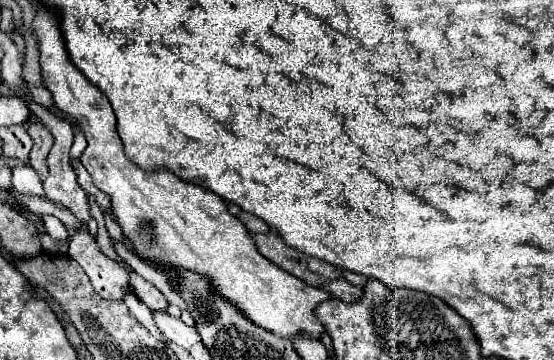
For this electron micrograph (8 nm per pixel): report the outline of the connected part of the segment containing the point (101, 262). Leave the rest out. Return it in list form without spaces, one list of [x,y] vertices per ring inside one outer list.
[[[80,230],[70,238],[68,256],[74,258],[88,274],[94,290],[108,300],[122,300],[124,292],[130,290],[130,276],[108,256],[104,256],[96,240],[88,230]]]

